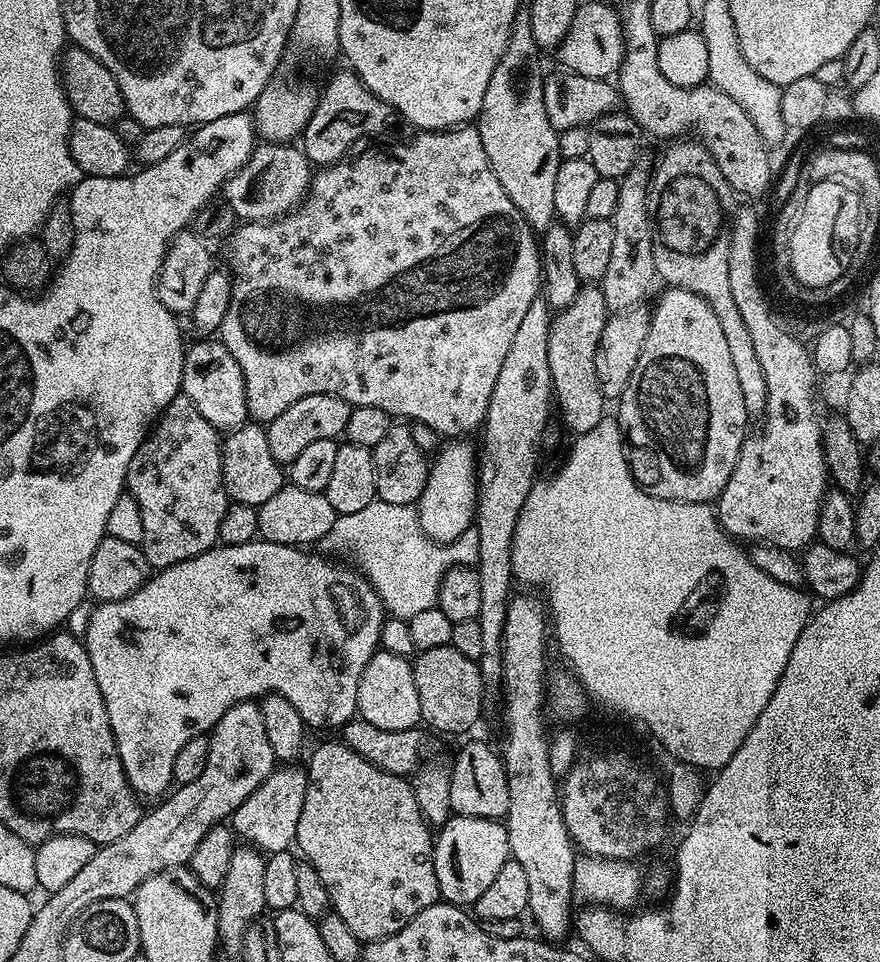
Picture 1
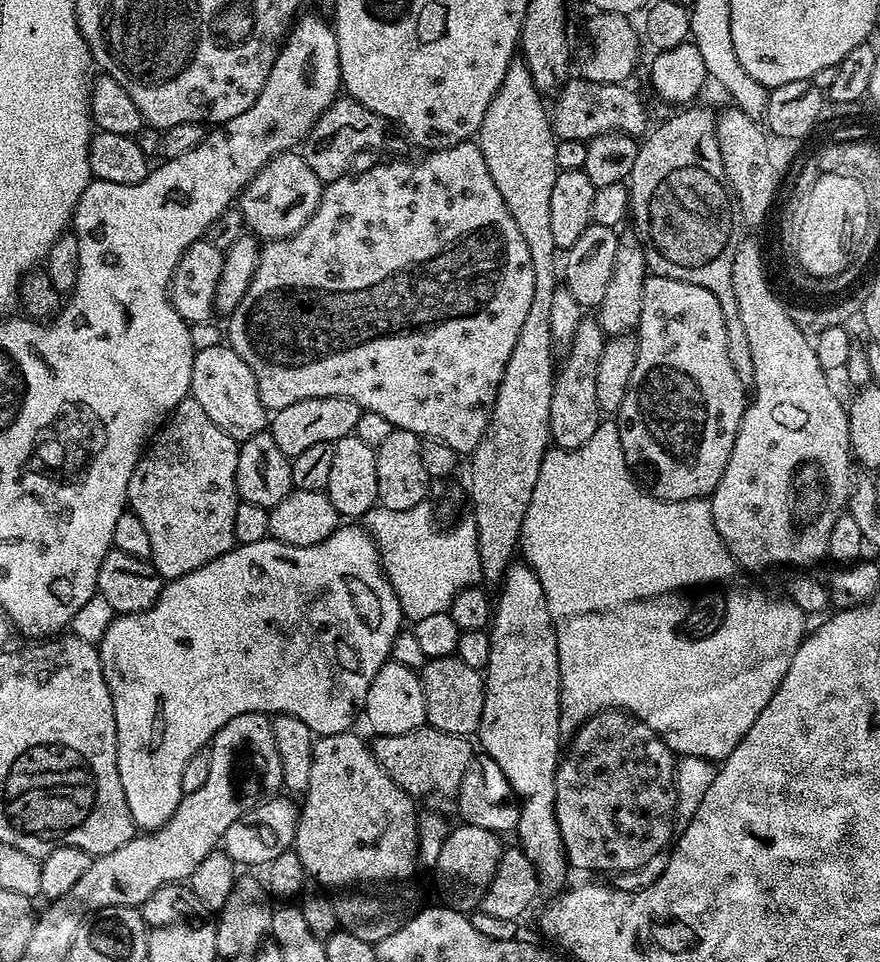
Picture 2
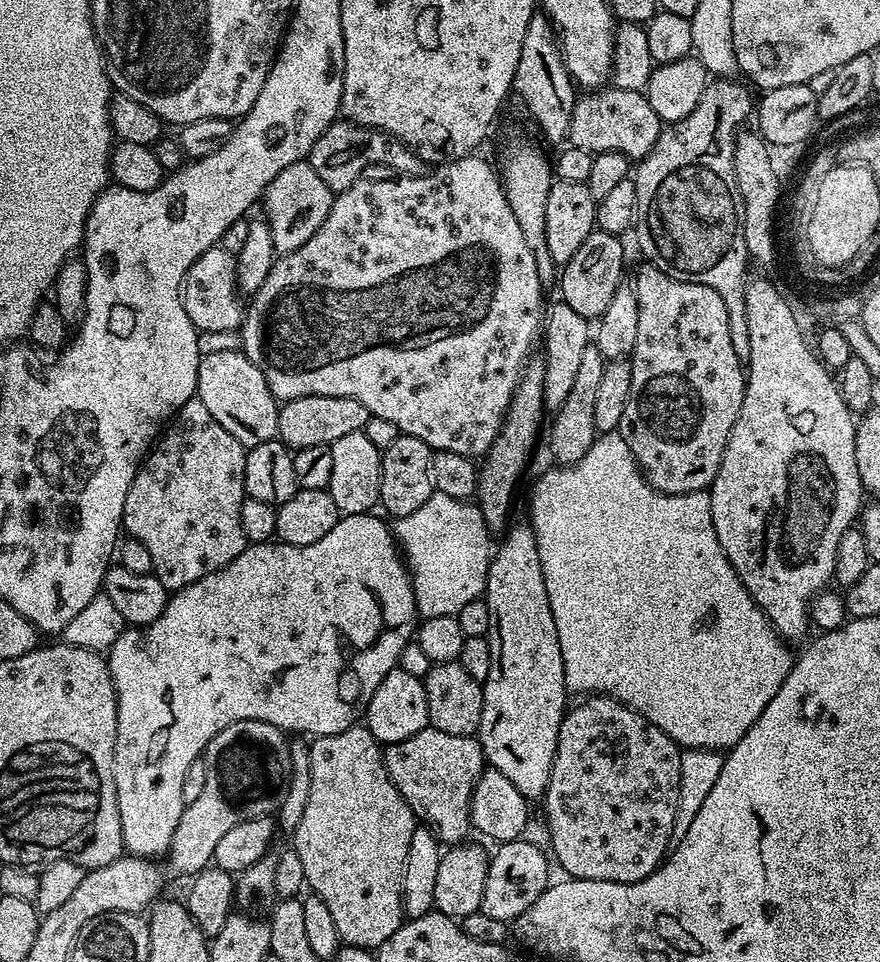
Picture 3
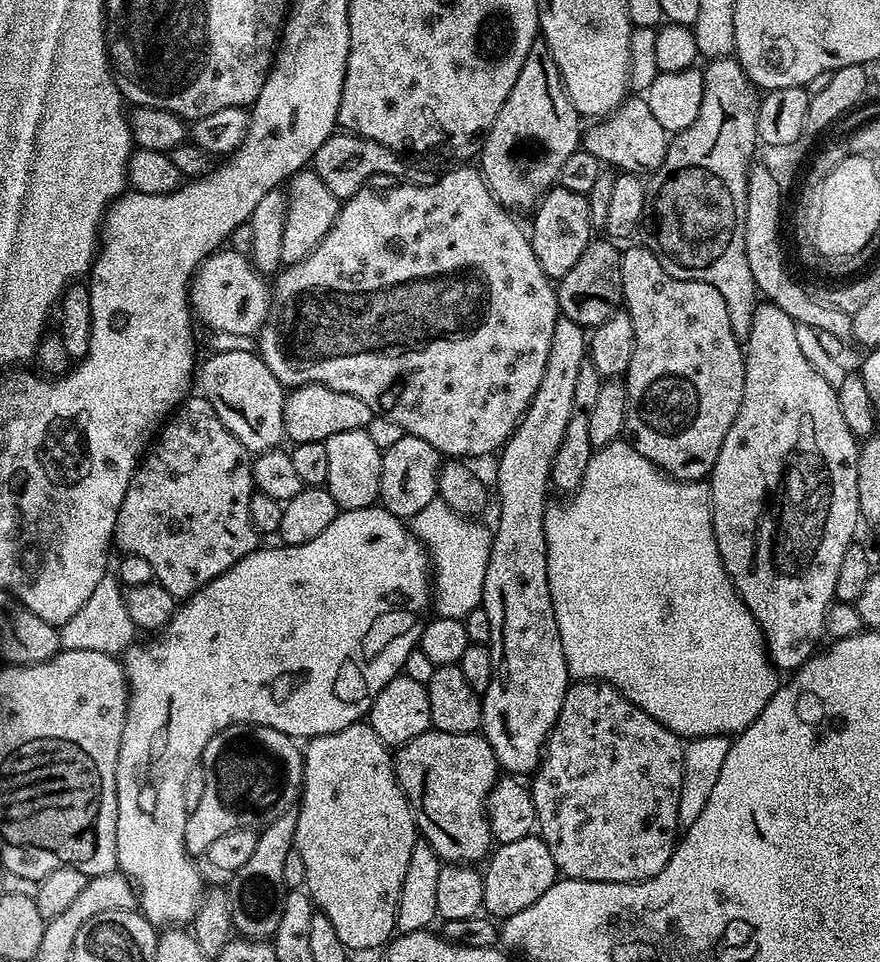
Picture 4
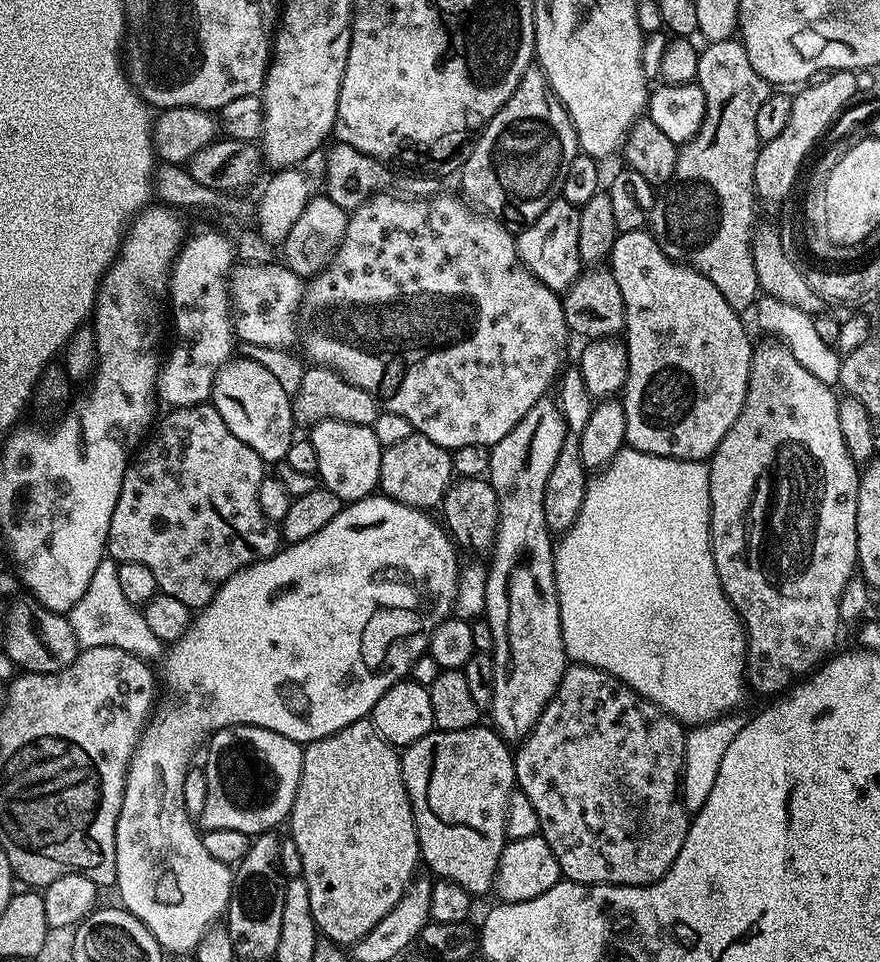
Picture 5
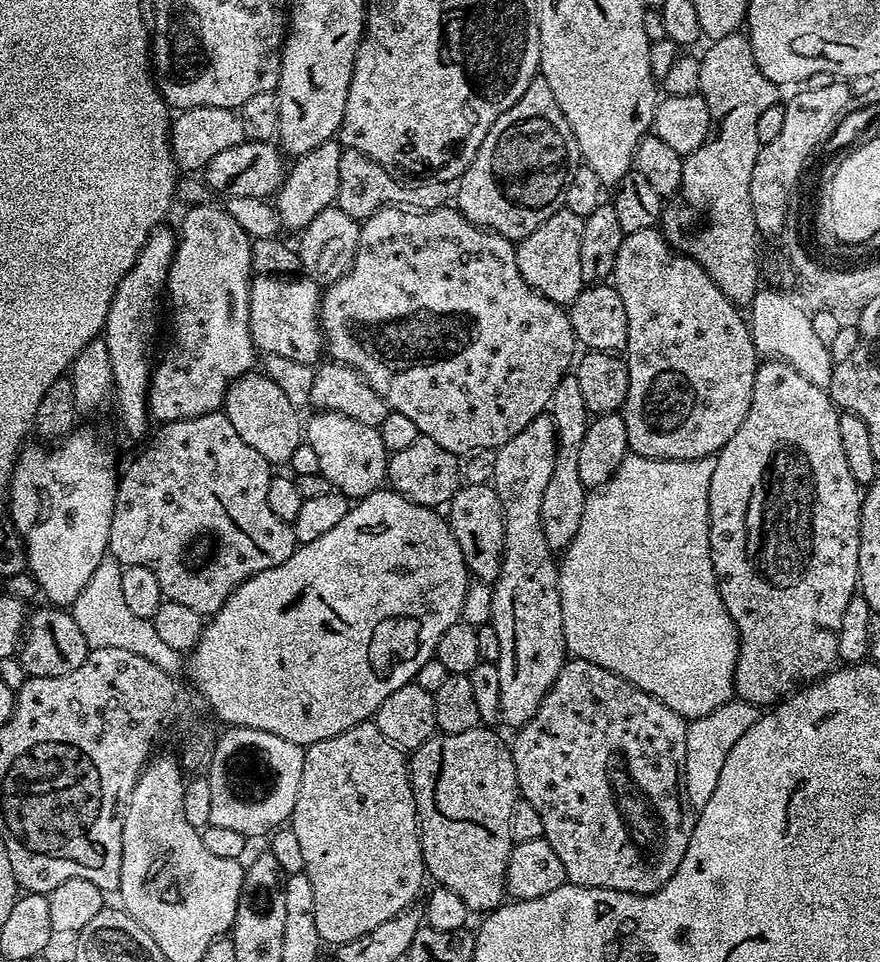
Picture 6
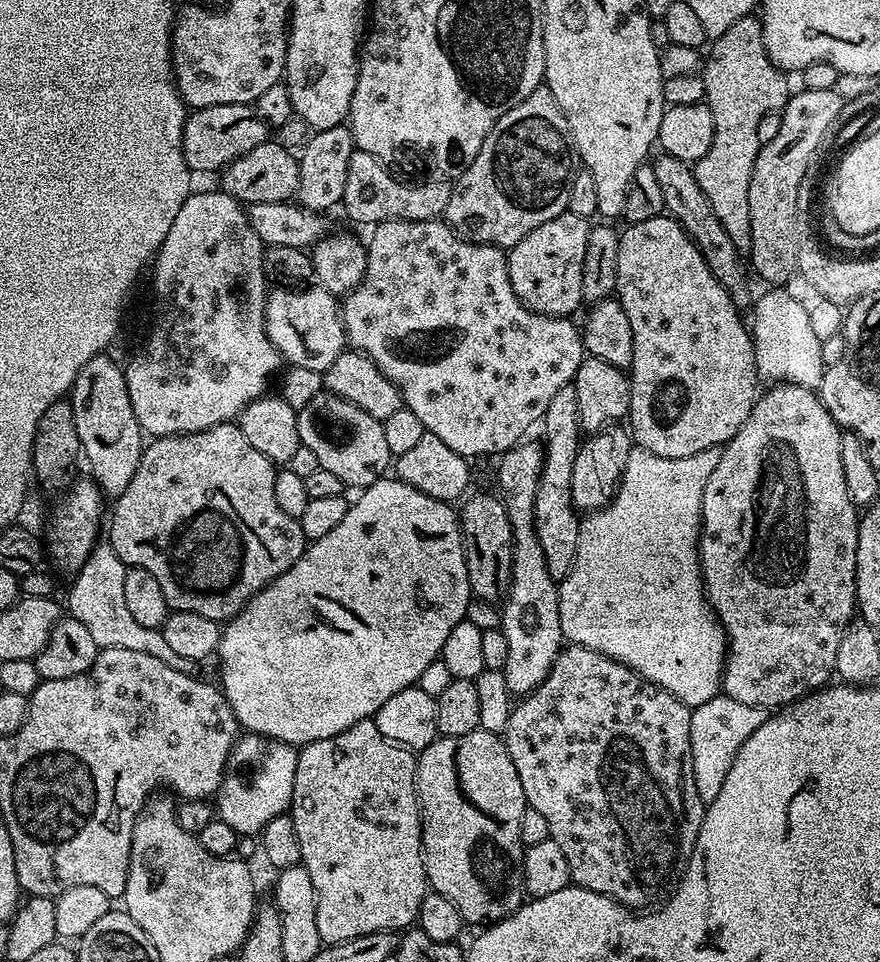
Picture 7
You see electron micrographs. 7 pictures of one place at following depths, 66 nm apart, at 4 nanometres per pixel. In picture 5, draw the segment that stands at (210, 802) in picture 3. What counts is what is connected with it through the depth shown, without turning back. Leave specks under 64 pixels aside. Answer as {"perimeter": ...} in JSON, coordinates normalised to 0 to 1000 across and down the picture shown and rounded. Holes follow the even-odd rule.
{"perimeter":[[[272,753],[265,757],[248,759],[235,770],[234,782],[235,778],[236,787],[230,791],[234,805],[234,838],[230,838],[230,846],[225,849],[228,862],[238,865],[266,863],[290,871],[297,865],[317,862],[317,857],[322,852],[324,856],[331,849],[343,805],[345,778],[342,774],[334,772],[330,767],[320,767],[320,763],[311,763],[311,759]]]}

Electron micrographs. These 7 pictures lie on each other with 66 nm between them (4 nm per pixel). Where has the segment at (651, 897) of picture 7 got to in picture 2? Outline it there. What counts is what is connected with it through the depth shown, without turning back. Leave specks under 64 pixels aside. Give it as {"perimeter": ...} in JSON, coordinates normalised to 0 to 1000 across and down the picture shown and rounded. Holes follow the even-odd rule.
{"perimeter":[[[688,738],[668,745],[650,762],[640,779],[636,794],[632,797],[632,849],[634,850],[634,863],[639,867],[641,889],[644,890],[647,899],[651,903],[660,902],[664,906],[695,906],[694,909],[719,906],[734,900],[734,896],[739,896],[739,892],[743,892],[743,888],[756,885],[766,869],[764,856],[767,842],[768,792],[769,787],[764,779],[757,775],[755,768],[743,759],[739,759],[739,755],[734,755],[724,744],[716,744],[708,738]]]}

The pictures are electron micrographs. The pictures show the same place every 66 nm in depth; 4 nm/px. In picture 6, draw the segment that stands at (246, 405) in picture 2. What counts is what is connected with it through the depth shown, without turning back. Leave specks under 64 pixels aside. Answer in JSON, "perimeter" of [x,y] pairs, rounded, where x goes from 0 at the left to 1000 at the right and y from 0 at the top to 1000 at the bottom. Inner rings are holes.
{"perimeter":[[[285,385],[259,400],[258,407],[255,410],[252,427],[261,435],[266,447],[270,447],[275,459],[280,459],[280,464],[289,464],[289,468],[293,468],[293,472],[298,472],[298,476],[302,476],[310,484],[326,483],[332,477],[334,468],[339,468],[339,464],[343,460],[343,432],[342,437],[340,432],[342,429],[336,422],[330,420],[319,402],[294,386]]]}

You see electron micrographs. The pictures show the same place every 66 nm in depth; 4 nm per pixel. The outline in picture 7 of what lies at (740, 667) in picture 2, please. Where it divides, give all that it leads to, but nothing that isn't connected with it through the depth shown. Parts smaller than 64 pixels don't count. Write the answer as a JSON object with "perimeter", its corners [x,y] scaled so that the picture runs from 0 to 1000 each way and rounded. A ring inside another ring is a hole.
{"perimeter":[[[719,465],[699,516],[686,528],[663,537],[652,588],[634,607],[634,638],[645,669],[660,669],[707,688],[730,705],[766,721],[784,737],[820,719],[825,662],[800,619],[794,563],[798,514],[822,471],[822,465],[816,465],[784,472],[784,476],[752,476],[733,466]]]}

